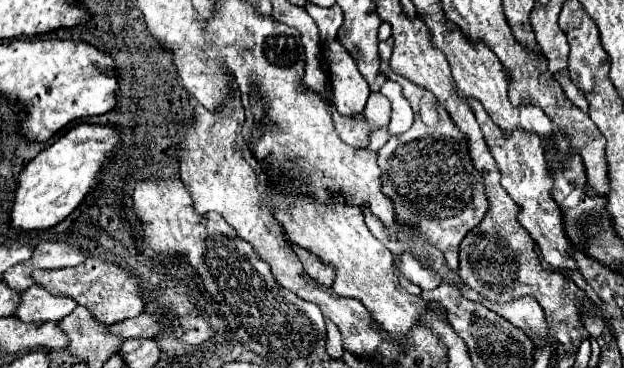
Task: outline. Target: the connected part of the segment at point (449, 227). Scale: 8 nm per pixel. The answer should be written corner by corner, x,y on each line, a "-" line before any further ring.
391,38
387,42
379,42
381,70
389,80
395,80
403,86
403,94
413,106
415,122
407,132
389,138
389,142
377,152
377,162
383,172
383,192
395,202
399,222
417,228
431,244
443,250
449,268
457,270
459,244
463,236
481,224
489,208
483,176
479,176
479,170
471,164
467,136
463,136
463,132
451,124
451,116
447,116
447,110
435,100
435,96
431,96
431,92
425,88
411,84
411,80
405,76
391,72
391,52

